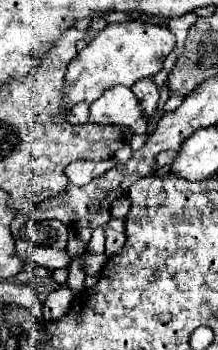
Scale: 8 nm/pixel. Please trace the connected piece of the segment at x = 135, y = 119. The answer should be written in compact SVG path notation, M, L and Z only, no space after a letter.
M113 87L103 93L89 107L89 123L111 123L131 127L133 133L145 133L147 121L141 113L141 105L129 87Z

